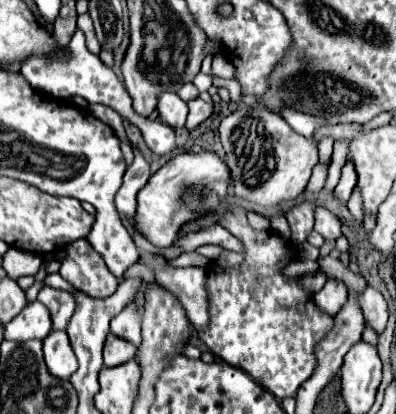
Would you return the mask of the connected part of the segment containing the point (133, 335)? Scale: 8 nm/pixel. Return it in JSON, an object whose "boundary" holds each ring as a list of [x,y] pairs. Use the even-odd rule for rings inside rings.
{"boundary":[[[128,304],[128,306],[112,320],[110,330],[112,330],[112,334],[120,336],[122,340],[132,342],[132,344],[138,348],[140,342],[142,342],[140,320],[142,320],[142,316],[140,316],[140,312],[136,310],[136,306],[134,306],[134,304]]]}

